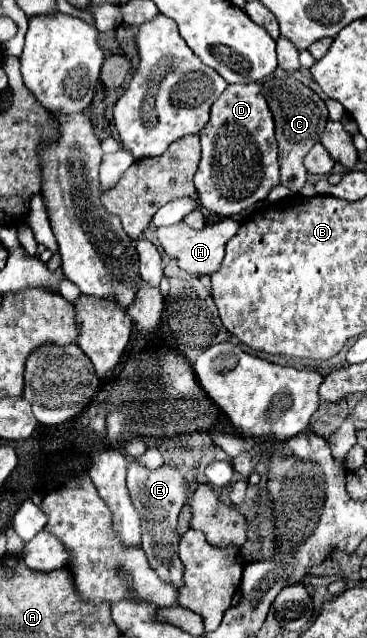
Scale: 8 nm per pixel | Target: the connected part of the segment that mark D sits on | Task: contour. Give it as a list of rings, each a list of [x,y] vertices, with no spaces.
[[[228,84],[212,104],[210,122],[200,132],[202,162],[194,184],[200,204],[218,216],[228,218],[266,200],[270,190],[280,184],[274,120],[260,88],[260,84]]]

